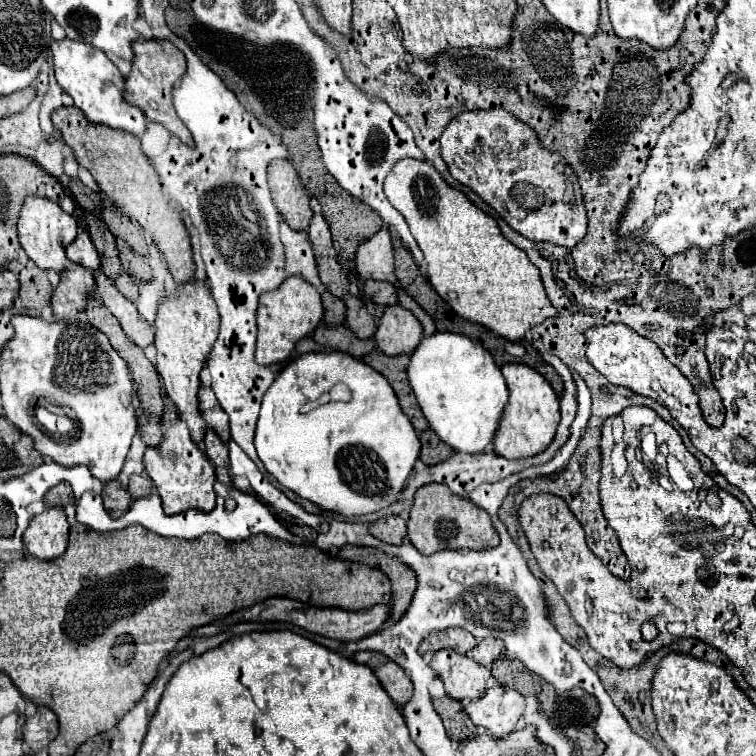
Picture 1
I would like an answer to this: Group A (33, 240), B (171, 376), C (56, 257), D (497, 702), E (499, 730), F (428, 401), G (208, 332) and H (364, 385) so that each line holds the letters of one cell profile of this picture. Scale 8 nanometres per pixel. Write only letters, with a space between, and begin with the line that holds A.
A C
B G
D E
F
H

